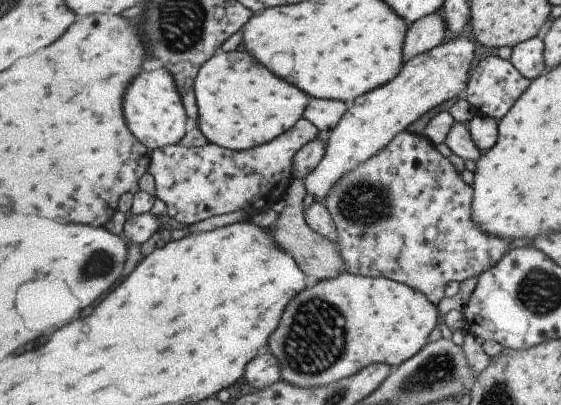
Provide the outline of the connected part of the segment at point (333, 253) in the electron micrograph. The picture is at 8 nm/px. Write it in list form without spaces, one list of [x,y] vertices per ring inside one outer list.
[[[294,178],[289,184],[287,193],[283,196],[285,211],[279,215],[272,226],[273,237],[279,243],[279,247],[283,245],[295,257],[305,274],[318,281],[329,281],[329,279],[335,279],[335,277],[339,277],[339,275],[346,272],[344,257],[336,242],[323,237],[323,235],[307,225],[305,215],[303,215],[305,195],[309,195],[305,180]]]

